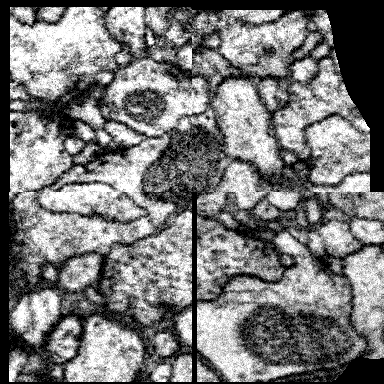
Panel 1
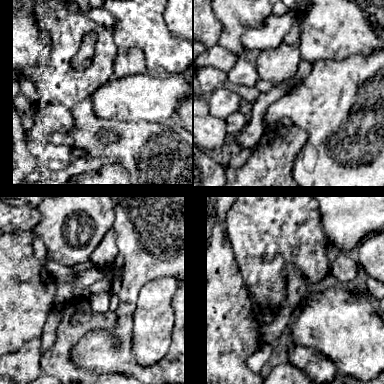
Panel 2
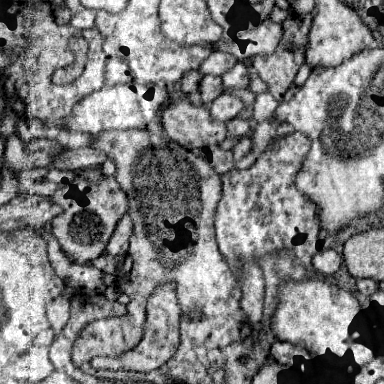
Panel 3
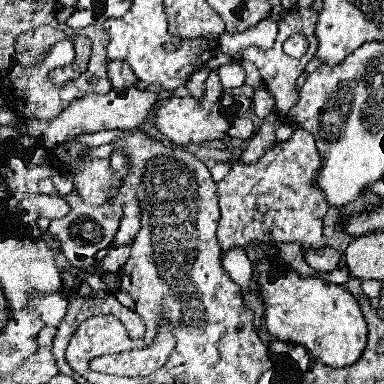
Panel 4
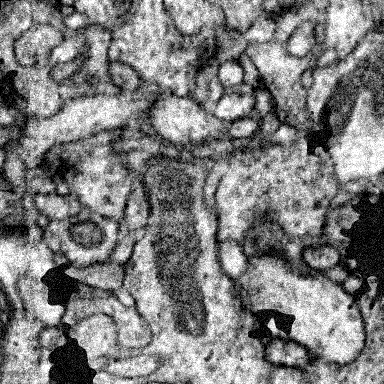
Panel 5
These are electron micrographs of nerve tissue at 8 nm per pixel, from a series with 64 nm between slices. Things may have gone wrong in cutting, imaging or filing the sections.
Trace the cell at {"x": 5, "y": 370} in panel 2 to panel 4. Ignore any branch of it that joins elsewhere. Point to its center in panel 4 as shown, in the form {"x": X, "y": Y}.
{"x": 44, "y": 367}

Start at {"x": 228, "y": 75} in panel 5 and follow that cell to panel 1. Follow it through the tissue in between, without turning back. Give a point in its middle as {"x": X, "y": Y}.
{"x": 314, "y": 213}

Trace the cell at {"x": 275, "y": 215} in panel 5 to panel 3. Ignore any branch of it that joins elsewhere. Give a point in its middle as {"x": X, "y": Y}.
{"x": 261, "y": 210}

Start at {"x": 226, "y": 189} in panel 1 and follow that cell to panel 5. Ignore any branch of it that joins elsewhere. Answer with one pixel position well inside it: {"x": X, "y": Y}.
{"x": 181, "y": 120}

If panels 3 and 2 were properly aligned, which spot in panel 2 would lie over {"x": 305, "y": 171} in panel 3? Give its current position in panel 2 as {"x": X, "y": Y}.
{"x": 307, "y": 165}

